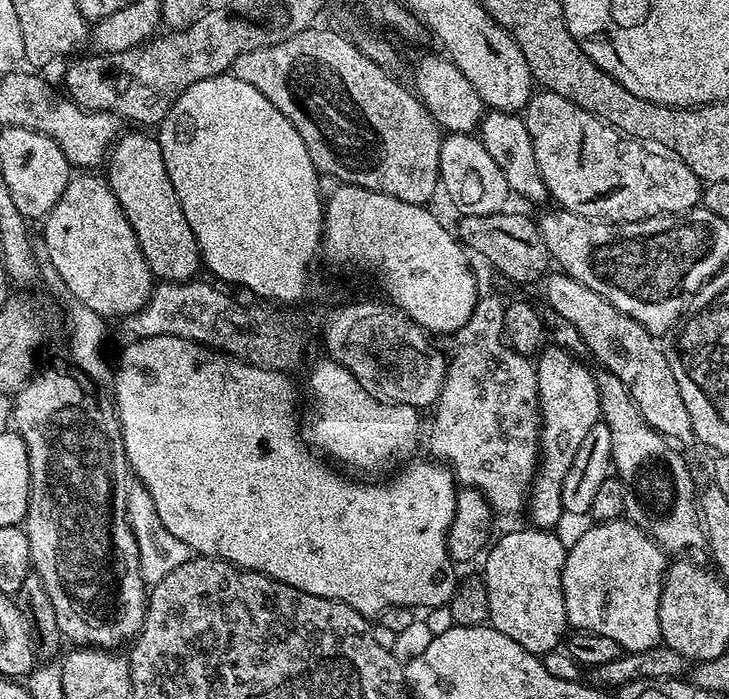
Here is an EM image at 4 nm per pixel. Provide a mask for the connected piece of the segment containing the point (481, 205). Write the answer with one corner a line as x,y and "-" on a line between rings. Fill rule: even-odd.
449,132
440,141
440,184
442,192
457,208
460,216
474,214
494,215
505,211
510,193
506,186
506,178
502,178
502,170
498,170
494,158
486,154
486,146
482,146
479,135
467,132

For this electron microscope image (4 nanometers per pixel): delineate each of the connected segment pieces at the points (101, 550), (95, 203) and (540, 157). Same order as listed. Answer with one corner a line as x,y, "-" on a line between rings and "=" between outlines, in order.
48,368
45,372
37,371
32,379
15,393
16,400
14,396
11,423
14,425
15,432
22,438
22,442
26,442
26,454
30,462
28,512
23,518
22,527
30,542
34,572
40,576
42,586
46,588
46,593
50,596
51,605
54,606
55,617
58,620
58,630
63,639
72,646
116,650
119,649
119,644
126,643
127,645
135,641
137,634
140,633
140,627
144,625
144,615
148,609
149,589
140,572
139,546
136,545
135,534
127,520
126,494
130,469
124,455
124,439
120,436
120,425
115,415
109,409
107,412
100,405
99,398
94,393
88,392
86,386
88,384
79,375
76,376
71,376
68,372
59,372
56,368
=
80,174
77,180
76,177
69,179
66,190
62,190
43,224
44,248
48,251
50,268
62,276
62,282
72,298
80,300
90,310
103,318
133,316
152,295
154,277
138,246
138,238
107,179
100,177
99,180
96,174
=
540,90
528,101
528,107
523,109
524,125
526,130
530,130
530,138
534,142
534,158
538,160
538,170
548,187
549,197
553,201
557,200
559,207
565,212
573,212
575,216
587,216
593,222
635,222
638,220
647,220
650,216
661,214
679,214
682,212
691,212
702,200
702,181
686,166
681,160
676,159
671,154
665,154
660,150
653,150
645,146
641,141
633,140
630,136
624,136
618,129
612,128
609,124
603,124
597,116
582,110
574,102
562,98
558,94
547,90

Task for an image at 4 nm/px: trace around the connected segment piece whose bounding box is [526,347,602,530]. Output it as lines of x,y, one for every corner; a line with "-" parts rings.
547,348
539,353
535,361
540,399
540,454
526,505
527,523
541,530
555,529
560,516
565,515
562,482
574,462
574,454
578,454
578,446
582,446
582,438
590,434
590,426
602,420
600,391
593,371
579,364
566,349

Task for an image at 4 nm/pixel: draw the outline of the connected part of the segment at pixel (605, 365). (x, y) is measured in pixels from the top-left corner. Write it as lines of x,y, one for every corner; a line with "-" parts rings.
549,275
542,284
549,306
580,335
581,342
592,351
593,358
600,360
599,367
614,373
628,387
628,393
645,422
673,441
691,437
690,414
686,402
682,402
682,390
678,390
674,370
670,370
661,341
634,318
610,306
602,294
594,294
594,290
582,286
582,282
573,276
555,275

